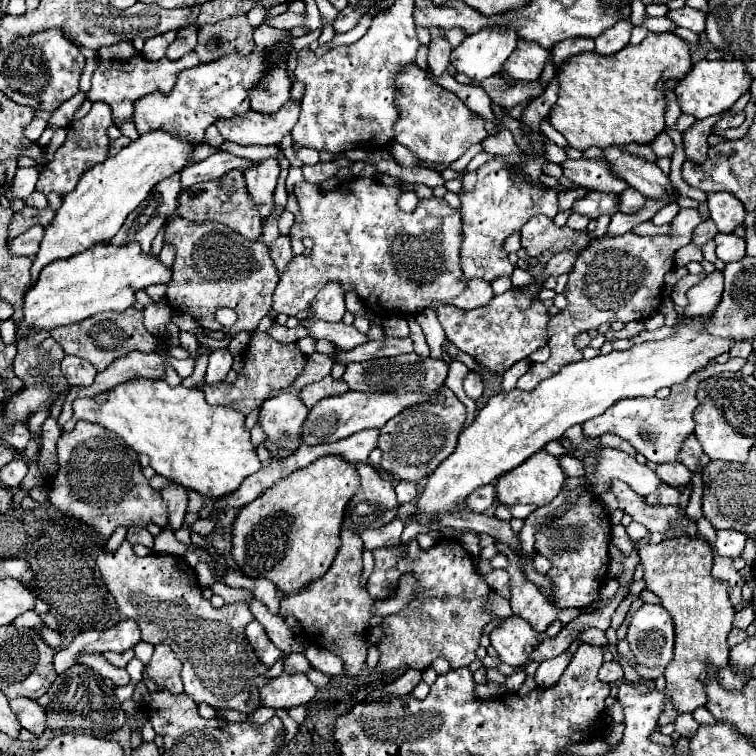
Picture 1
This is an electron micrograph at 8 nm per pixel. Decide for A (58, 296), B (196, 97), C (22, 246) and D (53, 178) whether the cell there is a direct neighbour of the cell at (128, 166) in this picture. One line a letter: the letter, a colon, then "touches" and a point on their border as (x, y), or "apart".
A: touches (67, 257)
B: touches (172, 134)
C: touches (40, 241)
D: touches (83, 173)

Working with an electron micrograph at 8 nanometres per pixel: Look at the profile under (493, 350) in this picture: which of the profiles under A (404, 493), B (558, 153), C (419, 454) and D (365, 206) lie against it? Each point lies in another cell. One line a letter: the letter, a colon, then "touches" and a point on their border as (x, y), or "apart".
A: apart
B: apart
C: apart
D: touches (468, 309)

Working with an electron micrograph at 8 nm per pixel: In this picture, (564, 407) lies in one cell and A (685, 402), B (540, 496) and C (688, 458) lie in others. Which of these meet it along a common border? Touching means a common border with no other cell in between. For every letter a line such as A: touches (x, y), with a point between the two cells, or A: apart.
A: touches (614, 403)
B: touches (518, 465)
C: apart

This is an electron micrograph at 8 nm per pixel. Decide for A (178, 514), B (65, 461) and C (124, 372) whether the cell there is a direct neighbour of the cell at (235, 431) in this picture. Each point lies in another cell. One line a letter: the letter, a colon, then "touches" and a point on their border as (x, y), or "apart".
A: touches (179, 484)
B: touches (111, 431)
C: touches (133, 378)

